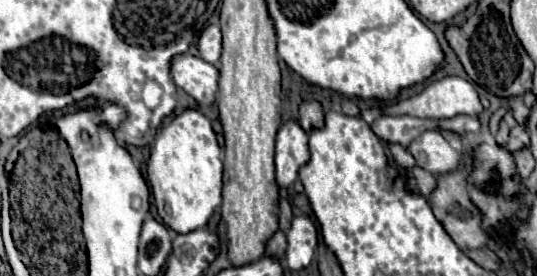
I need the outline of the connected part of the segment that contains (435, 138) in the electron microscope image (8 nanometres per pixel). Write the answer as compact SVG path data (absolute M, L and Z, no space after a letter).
M439 131L421 133L421 137L411 141L409 151L417 161L417 167L435 175L443 175L447 171L457 169L461 161L459 153L449 147L449 143Z

